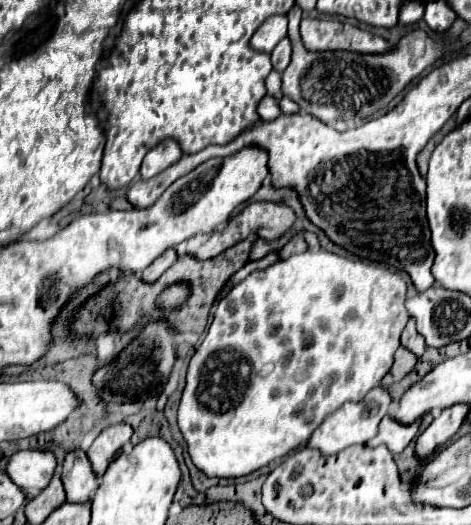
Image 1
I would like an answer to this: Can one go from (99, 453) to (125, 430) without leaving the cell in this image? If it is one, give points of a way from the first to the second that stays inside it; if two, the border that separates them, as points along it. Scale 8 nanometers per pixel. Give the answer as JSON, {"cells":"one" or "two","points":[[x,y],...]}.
{"cells":"one","points":[[115,446]]}

